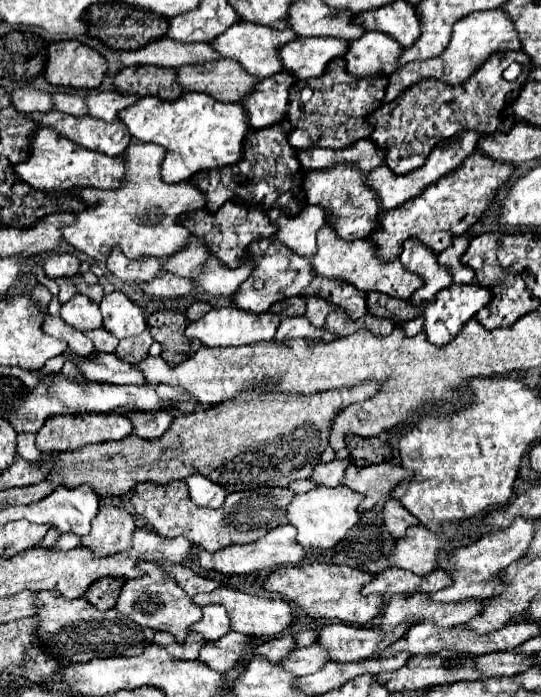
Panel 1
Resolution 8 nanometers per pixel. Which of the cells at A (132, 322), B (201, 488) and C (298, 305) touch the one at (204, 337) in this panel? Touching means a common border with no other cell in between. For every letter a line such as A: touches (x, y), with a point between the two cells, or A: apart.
A: apart
B: apart
C: touches (274, 313)

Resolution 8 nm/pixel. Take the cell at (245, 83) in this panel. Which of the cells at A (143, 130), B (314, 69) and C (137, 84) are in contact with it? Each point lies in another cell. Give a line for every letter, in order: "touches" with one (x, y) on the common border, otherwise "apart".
A: touches (211, 97)
B: apart
C: touches (178, 80)

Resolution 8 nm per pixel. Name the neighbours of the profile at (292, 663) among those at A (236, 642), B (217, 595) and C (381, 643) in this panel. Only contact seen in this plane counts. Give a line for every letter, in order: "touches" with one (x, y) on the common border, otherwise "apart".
A: apart
B: apart
C: touches (324, 649)

